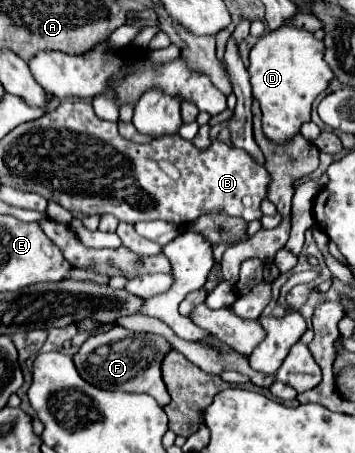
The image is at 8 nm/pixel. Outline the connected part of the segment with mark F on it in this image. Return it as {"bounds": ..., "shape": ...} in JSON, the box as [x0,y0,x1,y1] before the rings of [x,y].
{"bounds":[74,325,172,407],"shape":[[[114,325],[110,329],[100,329],[92,333],[78,353],[74,355],[74,365],[82,379],[96,387],[104,389],[120,389],[120,391],[132,391],[132,393],[148,393],[152,395],[160,407],[170,403],[170,395],[166,391],[166,385],[162,381],[162,361],[166,353],[172,349],[172,345],[156,333],[134,333],[126,327]]]}

